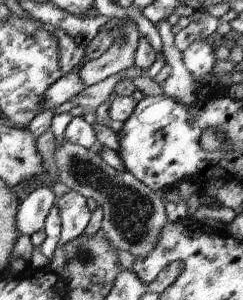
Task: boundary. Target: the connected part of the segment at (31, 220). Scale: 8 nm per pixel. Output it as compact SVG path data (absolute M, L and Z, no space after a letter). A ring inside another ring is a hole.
M37 187L30 195L22 199L16 228L19 235L32 236L34 232L43 230L44 222L53 207L54 192L50 187Z

